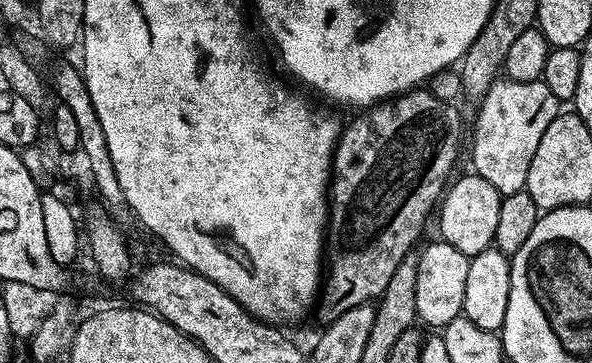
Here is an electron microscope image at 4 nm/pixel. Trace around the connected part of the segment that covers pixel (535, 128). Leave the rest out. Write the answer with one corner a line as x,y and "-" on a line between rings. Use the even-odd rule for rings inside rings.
498,79
480,100
476,113
476,134
472,137
471,168
500,192
501,197
525,192
530,159
538,148
546,127
562,112
562,103
539,81

